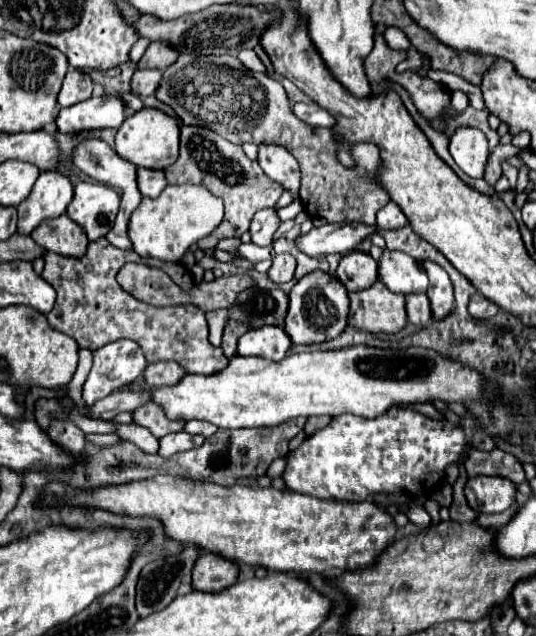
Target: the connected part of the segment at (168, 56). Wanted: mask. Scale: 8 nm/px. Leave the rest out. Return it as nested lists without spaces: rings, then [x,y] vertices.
[[[159,40],[159,42],[151,42],[149,48],[145,50],[143,58],[137,62],[139,68],[159,68],[159,70],[165,70],[169,68],[175,60],[177,60],[179,52],[175,50],[173,44],[165,42],[165,40]]]

